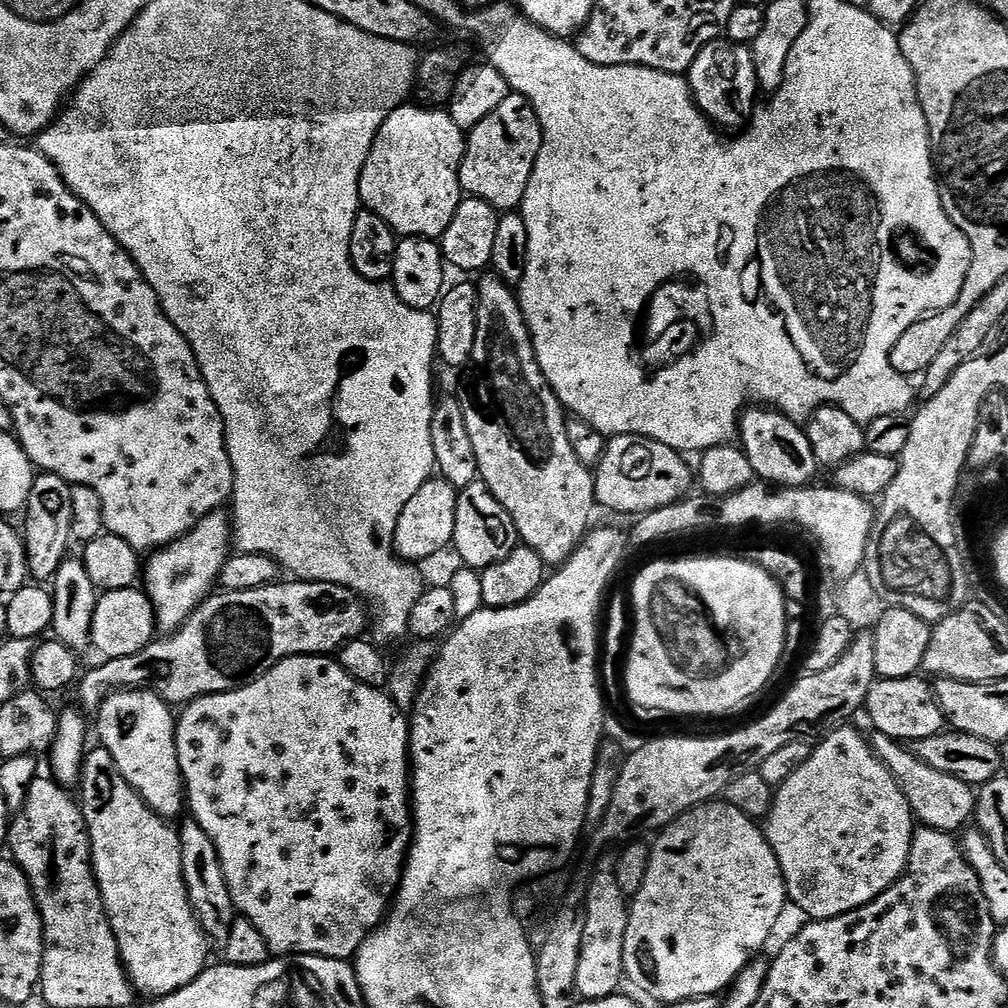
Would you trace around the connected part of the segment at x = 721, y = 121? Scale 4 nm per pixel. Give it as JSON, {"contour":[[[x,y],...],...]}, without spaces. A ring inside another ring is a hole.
{"contour":[[[727,38],[712,40],[704,45],[698,58],[694,58],[692,67],[686,73],[686,79],[692,88],[696,104],[717,129],[740,130],[747,125],[758,104],[754,58],[749,45],[736,44]]]}

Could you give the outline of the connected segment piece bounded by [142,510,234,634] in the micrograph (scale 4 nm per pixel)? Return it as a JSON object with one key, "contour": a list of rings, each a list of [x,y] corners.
{"contour":[[[217,510],[202,518],[198,526],[189,530],[181,540],[176,540],[147,557],[142,568],[142,590],[154,606],[156,627],[161,633],[176,633],[194,614],[197,606],[213,595],[220,571],[233,548],[234,537],[229,513]]]}

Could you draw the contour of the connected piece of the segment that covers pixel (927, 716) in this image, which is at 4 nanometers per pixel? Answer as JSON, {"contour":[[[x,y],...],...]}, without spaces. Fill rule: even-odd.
{"contour":[[[920,676],[906,679],[878,678],[867,692],[864,712],[867,713],[872,728],[886,734],[892,740],[915,742],[934,737],[946,726],[940,704],[929,681],[924,682]]]}

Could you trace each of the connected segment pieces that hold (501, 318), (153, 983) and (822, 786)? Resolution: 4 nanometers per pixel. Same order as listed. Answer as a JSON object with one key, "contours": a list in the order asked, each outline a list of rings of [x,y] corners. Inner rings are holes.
{"contours":[[[[495,274],[481,275],[476,284],[476,293],[478,294],[478,334],[474,338],[474,354],[470,361],[471,367],[474,366],[476,369],[472,372],[472,381],[465,386],[464,393],[459,393],[458,399],[463,408],[463,416],[466,418],[466,430],[469,431],[470,442],[473,443],[475,458],[478,460],[479,479],[510,514],[513,522],[515,522],[516,533],[523,545],[534,549],[545,562],[545,565],[559,566],[572,556],[573,551],[587,535],[593,523],[593,521],[591,522],[592,514],[594,510],[596,511],[595,475],[591,469],[584,467],[582,462],[578,462],[574,450],[571,449],[570,440],[567,438],[565,430],[568,421],[565,409],[554,394],[554,390],[546,382],[546,378],[538,366],[538,358],[532,345],[532,336],[528,332],[528,323],[524,320],[524,312],[520,308],[517,293]]],[[[102,746],[94,748],[85,755],[84,764],[80,767],[78,803],[84,809],[84,821],[92,843],[92,869],[100,887],[104,909],[132,987],[144,998],[174,994],[174,990],[182,990],[182,986],[194,982],[194,978],[204,973],[210,964],[210,941],[196,917],[196,911],[192,909],[182,874],[180,834],[169,821],[154,814],[154,810],[150,810],[144,799],[132,789],[130,782],[122,778],[122,770],[118,770],[118,762],[114,762],[110,750]]],[[[841,726],[835,732],[830,732],[823,737],[813,747],[810,758],[806,758],[806,762],[802,762],[802,766],[798,766],[798,770],[794,770],[794,774],[790,774],[790,778],[786,778],[782,787],[775,789],[772,808],[768,811],[762,824],[762,831],[768,840],[770,850],[774,850],[774,854],[778,858],[778,866],[784,871],[784,887],[788,889],[788,900],[796,903],[808,915],[809,921],[838,918],[850,910],[858,910],[862,906],[874,902],[874,898],[878,898],[878,894],[885,892],[893,882],[903,876],[904,870],[908,866],[908,855],[912,852],[914,817],[906,794],[900,789],[898,781],[892,777],[888,767],[876,757],[866,736],[848,727],[852,726]]]]}

